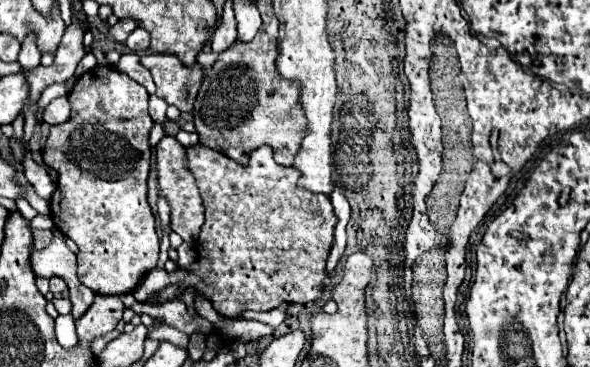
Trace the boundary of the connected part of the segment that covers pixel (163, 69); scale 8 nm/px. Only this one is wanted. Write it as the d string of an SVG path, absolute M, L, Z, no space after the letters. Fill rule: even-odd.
M144 53L140 63L152 73L156 95L182 113L192 111L202 83L202 65L184 65L178 57L166 53Z

